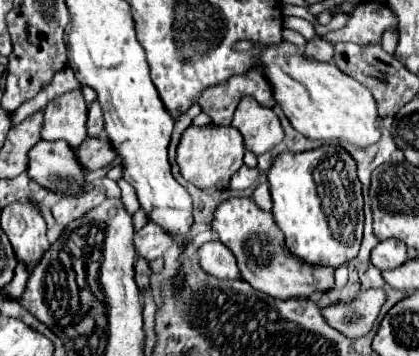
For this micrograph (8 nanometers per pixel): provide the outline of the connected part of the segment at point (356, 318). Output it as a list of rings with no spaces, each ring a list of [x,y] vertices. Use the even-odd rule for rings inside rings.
[[[369,289],[351,303],[337,303],[323,309],[327,323],[347,337],[363,337],[373,327],[373,321],[385,301],[381,289]]]

